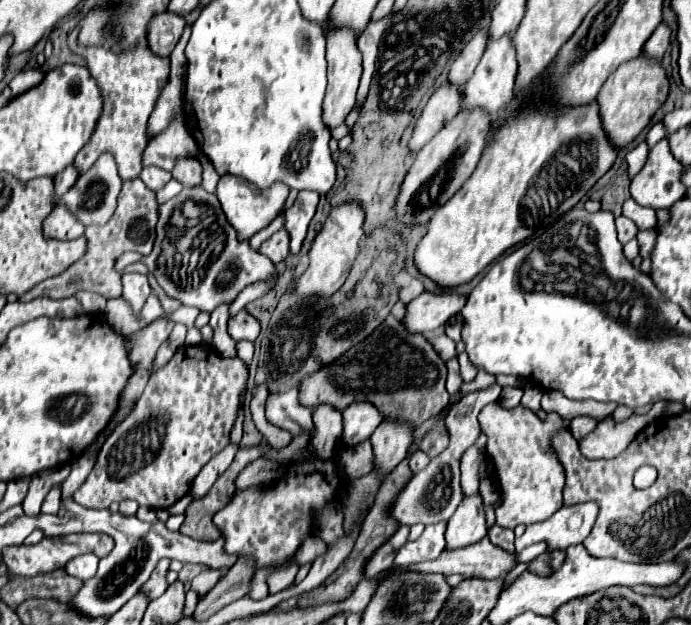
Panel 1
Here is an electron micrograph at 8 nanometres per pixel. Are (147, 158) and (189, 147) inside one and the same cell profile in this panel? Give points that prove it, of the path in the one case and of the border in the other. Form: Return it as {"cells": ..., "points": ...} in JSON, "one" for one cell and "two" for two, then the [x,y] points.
{"cells":"one","points":[[152,150]]}

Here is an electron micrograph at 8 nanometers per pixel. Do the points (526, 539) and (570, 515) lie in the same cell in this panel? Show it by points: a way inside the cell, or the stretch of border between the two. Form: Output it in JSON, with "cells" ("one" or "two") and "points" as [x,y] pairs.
{"cells":"one","points":[[550,533]]}

